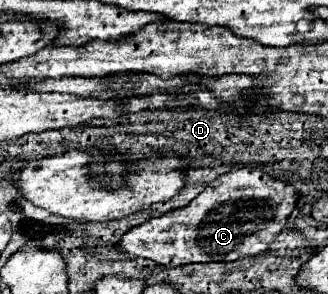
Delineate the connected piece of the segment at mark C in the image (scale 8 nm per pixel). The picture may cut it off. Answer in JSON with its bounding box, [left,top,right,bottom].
[114,170,296,268]

